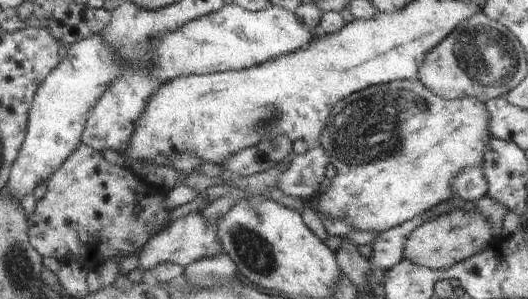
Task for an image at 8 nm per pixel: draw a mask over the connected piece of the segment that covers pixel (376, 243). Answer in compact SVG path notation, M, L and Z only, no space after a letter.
M419 214L404 224L378 234L372 242L372 257L370 258L372 265L382 272L388 272L393 266L399 264L403 260L405 242L422 222Z

